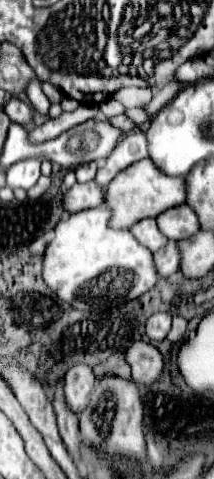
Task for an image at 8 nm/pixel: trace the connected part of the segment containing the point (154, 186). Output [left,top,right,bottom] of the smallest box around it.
[105,158,185,228]

